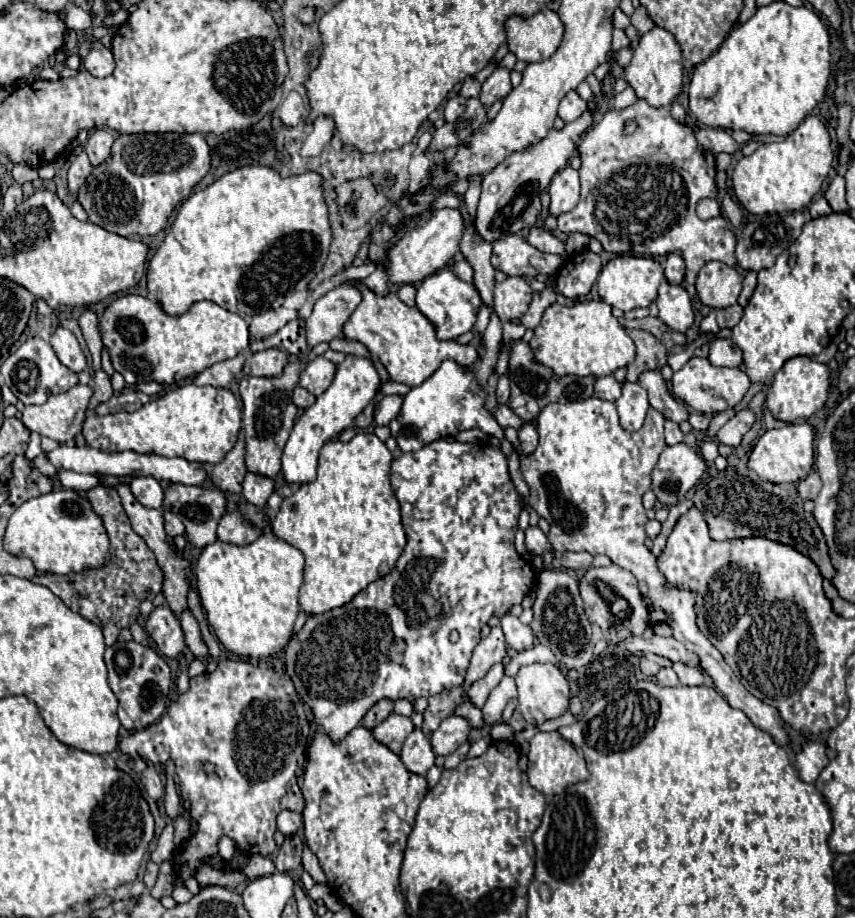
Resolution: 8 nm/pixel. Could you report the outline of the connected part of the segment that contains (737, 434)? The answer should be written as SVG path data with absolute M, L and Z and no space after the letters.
M742 409L740 413L736 413L736 415L716 433L716 437L718 437L720 443L724 443L724 445L728 445L728 447L738 447L740 441L742 441L742 437L744 437L744 433L752 427L754 421L756 421L756 417L752 415L752 411Z

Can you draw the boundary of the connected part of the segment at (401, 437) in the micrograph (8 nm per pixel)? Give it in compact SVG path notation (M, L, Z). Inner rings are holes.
M444 361L422 385L412 387L408 395L404 395L404 403L400 413L390 421L390 433L402 451L418 451L424 445L446 437L458 435L466 429L480 429L486 435L494 435L502 441L504 453L510 457L512 445L506 441L502 427L496 423L494 415L486 409L486 387L482 387L476 379L472 367L458 367L456 361Z

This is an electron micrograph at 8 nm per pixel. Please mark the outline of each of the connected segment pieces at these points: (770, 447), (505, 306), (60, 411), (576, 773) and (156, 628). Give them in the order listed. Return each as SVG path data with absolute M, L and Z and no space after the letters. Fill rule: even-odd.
M788 423L780 429L766 431L750 453L748 467L754 469L760 477L772 483L796 483L802 481L814 465L814 427L810 423Z
M506 277L504 281L496 283L494 287L494 303L500 321L520 319L532 301L532 289L524 277Z
M74 385L66 393L50 395L44 405L28 405L22 413L22 423L38 435L58 443L72 443L82 431L92 393L90 385Z
M558 731L552 733L536 733L530 739L530 751L528 751L528 781L534 789L538 789L544 795L556 795L570 787L572 783L580 783L590 777L586 769L586 761L580 749L576 749L572 743L568 743Z
M156 607L146 619L146 631L154 639L160 655L176 657L184 649L184 633L178 617L166 607Z

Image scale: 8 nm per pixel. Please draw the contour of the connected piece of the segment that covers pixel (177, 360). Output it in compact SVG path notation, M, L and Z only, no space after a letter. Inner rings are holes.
M122 295L122 297L114 299L106 307L106 311L100 319L100 335L102 335L104 347L110 353L110 361L114 365L114 369L118 373L122 373L122 377L126 379L128 385L150 383L150 381L178 383L180 379L196 375L218 361L226 361L226 359L236 357L250 343L246 321L240 315L222 309L220 305L216 305L212 301L198 301L184 315L172 317L172 315L162 311L160 303L146 299L142 295Z

